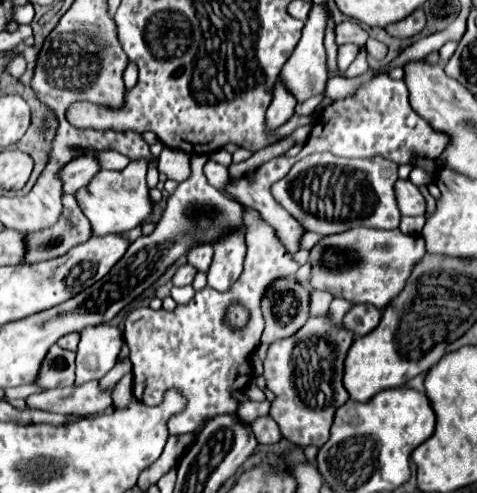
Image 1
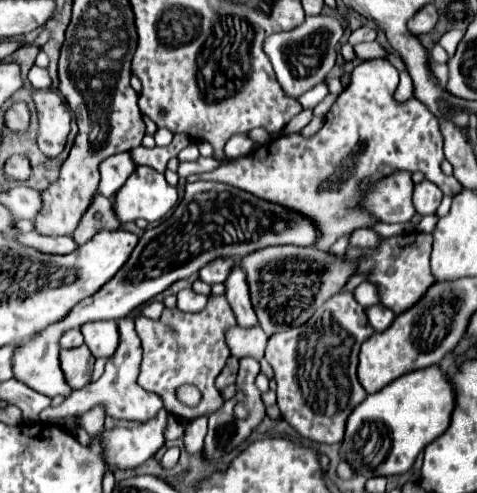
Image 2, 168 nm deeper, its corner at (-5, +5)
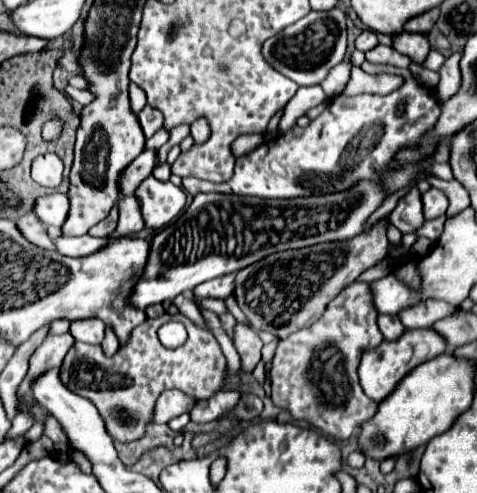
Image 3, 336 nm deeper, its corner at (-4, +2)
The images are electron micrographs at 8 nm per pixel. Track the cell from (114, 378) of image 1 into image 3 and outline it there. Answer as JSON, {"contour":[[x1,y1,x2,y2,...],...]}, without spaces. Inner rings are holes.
{"contour":[[19,413,12,421,12,426,8,433,6,434,6,438,9,437,18,437,18,435,23,435,30,429,30,427,35,423,34,417,29,413]]}

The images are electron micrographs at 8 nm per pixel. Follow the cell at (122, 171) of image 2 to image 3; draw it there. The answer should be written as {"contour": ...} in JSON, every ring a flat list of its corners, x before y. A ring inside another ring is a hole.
{"contour":[[142,151,132,165,128,165,128,169,124,169,124,173,120,173,120,195,132,195,134,189,154,171,156,165,156,151]]}

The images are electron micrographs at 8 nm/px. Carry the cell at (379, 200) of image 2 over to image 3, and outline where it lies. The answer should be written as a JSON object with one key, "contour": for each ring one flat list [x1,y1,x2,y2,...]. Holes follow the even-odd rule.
{"contour":[[412,187,412,189,398,201,398,205,390,211,388,219,390,219,390,223,392,223,396,229,400,229,402,233,414,233,414,231,424,223,420,191,418,191,416,187]]}

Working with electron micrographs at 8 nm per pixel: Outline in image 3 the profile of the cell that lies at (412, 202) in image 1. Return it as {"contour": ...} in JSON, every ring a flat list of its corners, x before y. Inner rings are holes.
{"contour":[[430,187,426,193,422,193,422,203,424,203,424,217,426,219,434,219,446,213,448,207,448,199,440,189]]}

